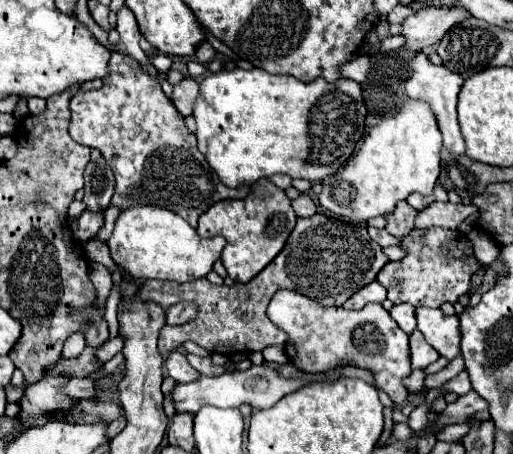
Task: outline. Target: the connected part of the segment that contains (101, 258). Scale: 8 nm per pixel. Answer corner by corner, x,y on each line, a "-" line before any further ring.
91,239
91,241
87,241
87,243
83,245
83,249
85,249
85,255
87,255
89,263
103,263
109,271
115,271
115,269
117,269
115,261
113,261
111,255
109,255
109,249
107,249
107,243
105,243
105,241
101,241
101,239

